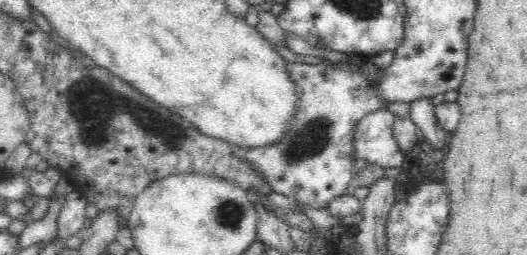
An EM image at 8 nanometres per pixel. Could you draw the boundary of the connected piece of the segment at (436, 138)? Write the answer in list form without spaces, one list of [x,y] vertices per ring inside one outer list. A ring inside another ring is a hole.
[[[429,98],[415,99],[409,103],[409,118],[417,126],[421,140],[427,140],[437,150],[447,145],[448,132],[439,125],[435,106]]]

